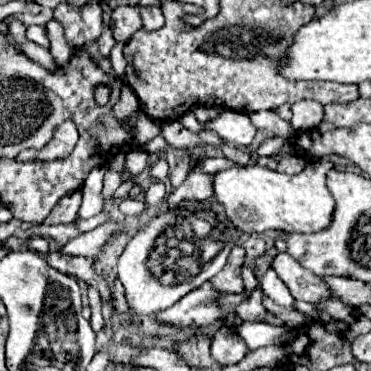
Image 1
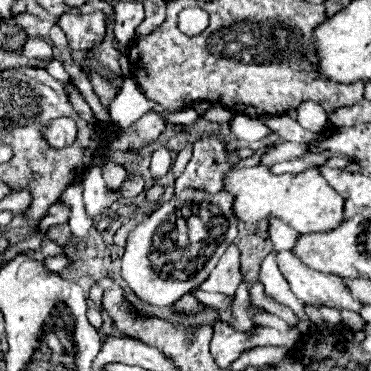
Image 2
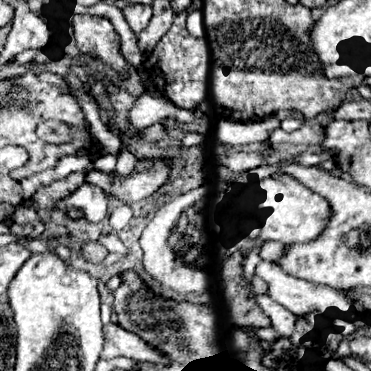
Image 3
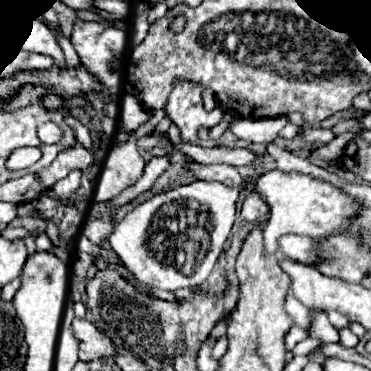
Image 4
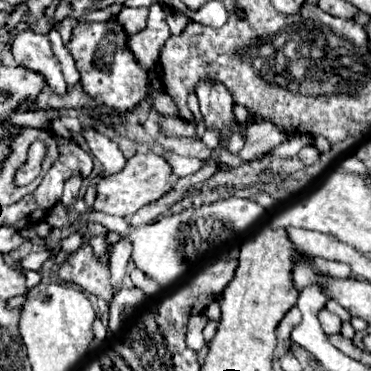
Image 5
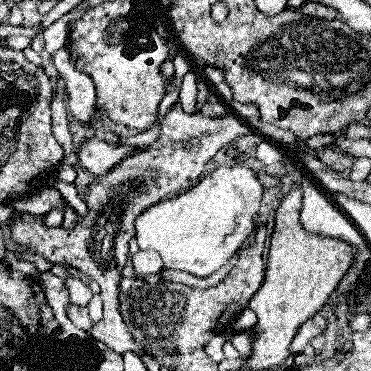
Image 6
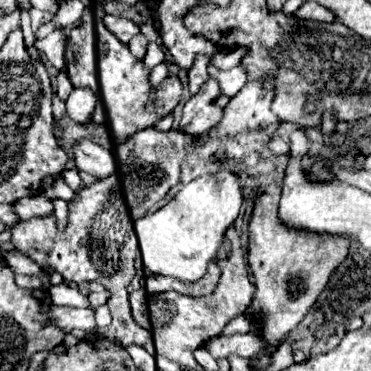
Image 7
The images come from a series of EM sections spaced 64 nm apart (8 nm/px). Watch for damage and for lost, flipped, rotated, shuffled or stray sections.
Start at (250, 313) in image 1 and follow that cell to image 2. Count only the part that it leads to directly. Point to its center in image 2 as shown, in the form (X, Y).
(261, 319)

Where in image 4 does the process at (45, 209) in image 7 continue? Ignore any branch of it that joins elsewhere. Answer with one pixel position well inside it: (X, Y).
(177, 237)

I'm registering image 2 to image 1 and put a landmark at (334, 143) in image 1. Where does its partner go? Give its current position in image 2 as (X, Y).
(341, 144)

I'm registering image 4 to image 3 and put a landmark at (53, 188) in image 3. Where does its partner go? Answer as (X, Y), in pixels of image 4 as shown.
(53, 186)

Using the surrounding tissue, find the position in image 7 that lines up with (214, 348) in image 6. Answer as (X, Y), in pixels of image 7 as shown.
(205, 357)

